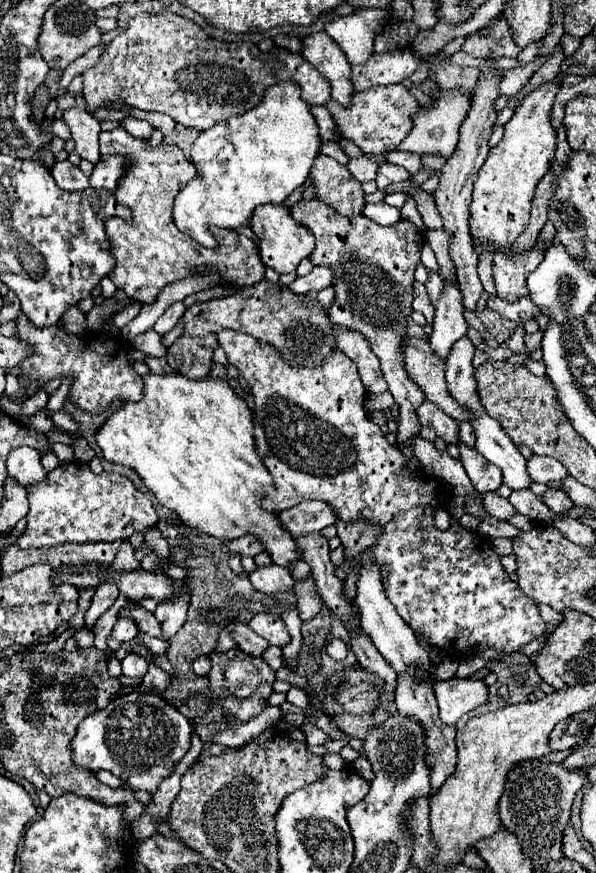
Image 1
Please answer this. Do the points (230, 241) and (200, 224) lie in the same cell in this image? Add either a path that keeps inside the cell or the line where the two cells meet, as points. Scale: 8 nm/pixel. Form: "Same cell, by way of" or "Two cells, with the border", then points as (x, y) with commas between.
Two cells, with the border (173, 220), (178, 230), (191, 236), (198, 244), (209, 249), (218, 248), (218, 241), (217, 237), (214, 236), (213, 227), (236, 231)

